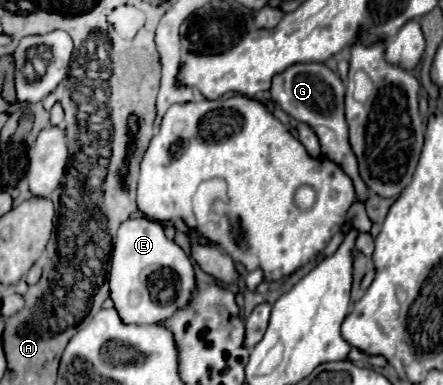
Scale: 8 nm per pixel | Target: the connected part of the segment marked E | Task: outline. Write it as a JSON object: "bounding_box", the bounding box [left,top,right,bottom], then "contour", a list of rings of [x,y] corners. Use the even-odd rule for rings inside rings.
{"bounding_box":[108,217,198,325],"contour":[[[146,217],[126,219],[120,225],[114,247],[112,247],[112,255],[110,255],[108,285],[110,285],[110,299],[114,301],[114,307],[126,325],[128,323],[162,325],[168,317],[172,317],[172,313],[176,313],[176,309],[184,309],[184,305],[188,305],[188,301],[192,299],[192,293],[198,289],[190,257],[184,253],[182,247],[166,239],[164,229],[158,221],[152,221]],[[160,267],[168,267],[176,275],[180,275],[180,285],[176,285],[176,299],[164,305],[154,301],[148,291],[148,271],[154,271]]]}

